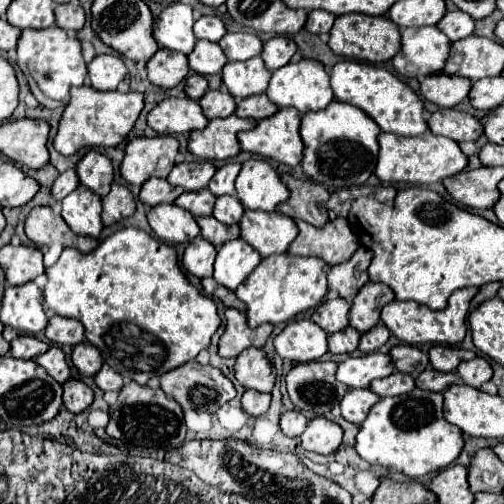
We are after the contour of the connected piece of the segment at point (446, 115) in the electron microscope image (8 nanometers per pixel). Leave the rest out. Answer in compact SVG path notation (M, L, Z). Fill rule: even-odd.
M439 109L427 123L433 135L443 135L457 143L477 141L483 135L483 125L473 115L457 109Z

